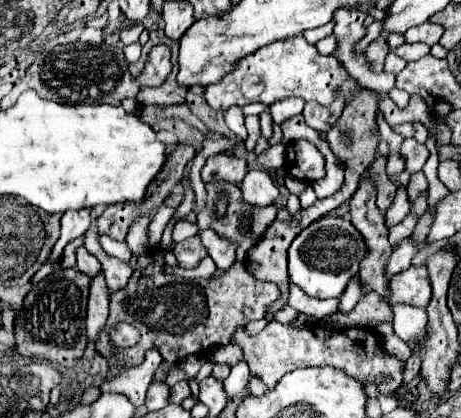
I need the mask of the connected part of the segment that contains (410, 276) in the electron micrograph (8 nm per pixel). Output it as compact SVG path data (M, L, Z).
M410 267L390 277L390 303L408 303L426 307L430 303L432 287L426 267Z

